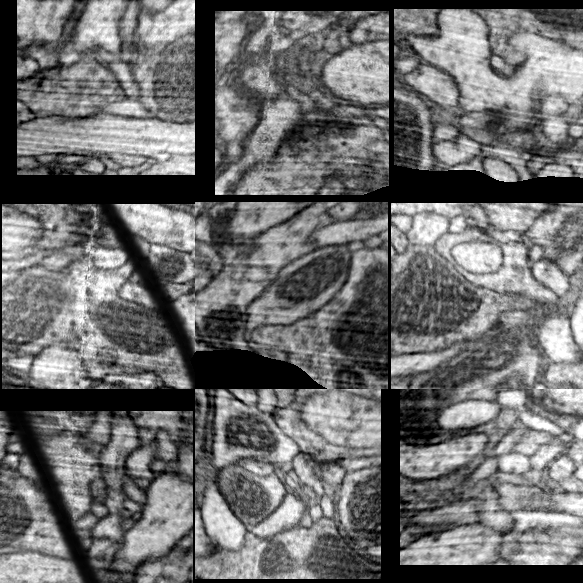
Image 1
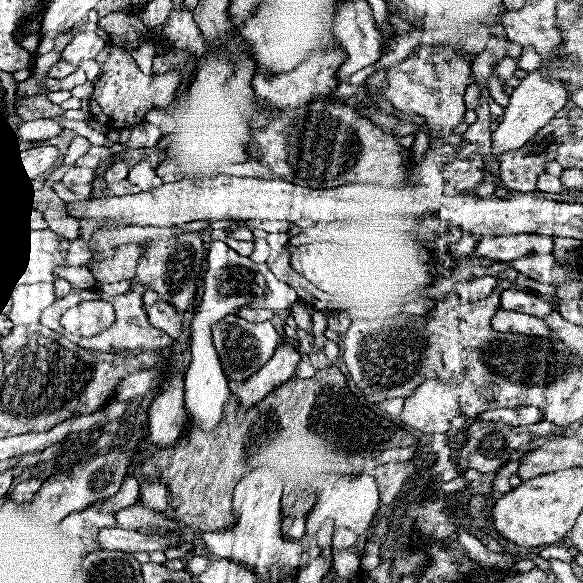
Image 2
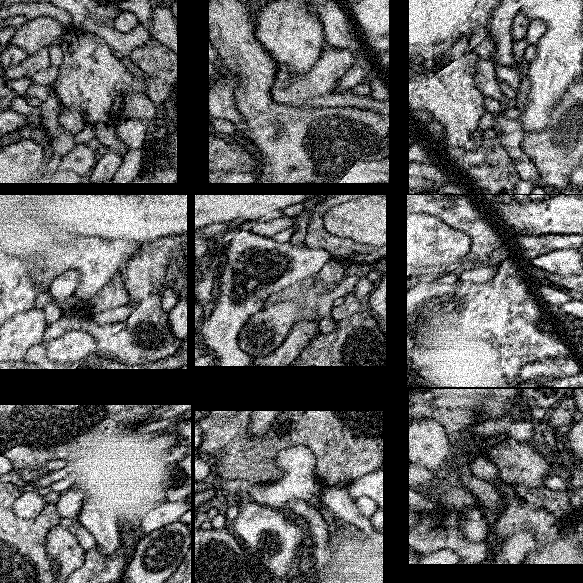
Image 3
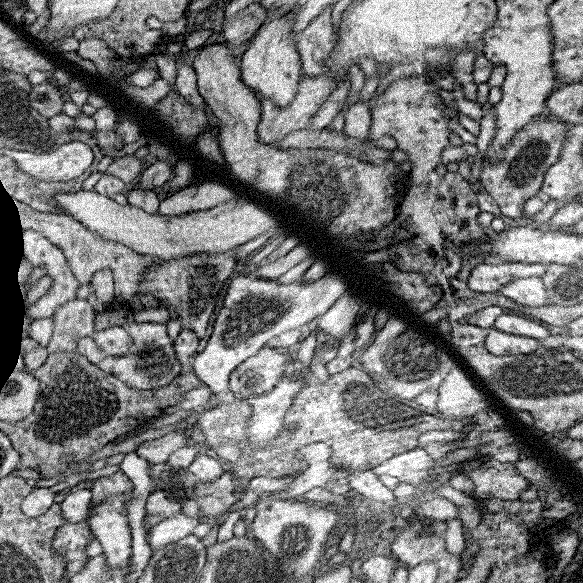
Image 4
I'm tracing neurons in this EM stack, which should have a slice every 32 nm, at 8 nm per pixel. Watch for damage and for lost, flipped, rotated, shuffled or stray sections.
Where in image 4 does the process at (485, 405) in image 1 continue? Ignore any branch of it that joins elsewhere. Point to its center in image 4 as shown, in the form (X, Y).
(62, 123)

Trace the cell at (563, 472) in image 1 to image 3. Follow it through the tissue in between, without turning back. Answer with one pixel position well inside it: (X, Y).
(107, 167)

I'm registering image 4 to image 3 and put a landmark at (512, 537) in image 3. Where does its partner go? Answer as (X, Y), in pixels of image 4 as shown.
(483, 548)

